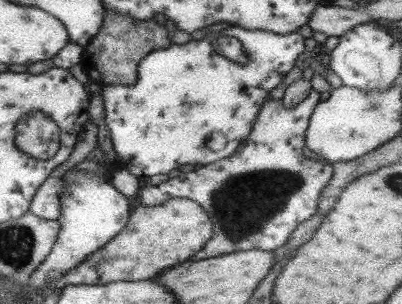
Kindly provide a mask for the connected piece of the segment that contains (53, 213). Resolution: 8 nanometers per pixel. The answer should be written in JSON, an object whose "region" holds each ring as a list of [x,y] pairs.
{"region":[[[48,177],[31,200],[29,211],[46,220],[56,220],[61,215],[61,196],[64,180]]]}

